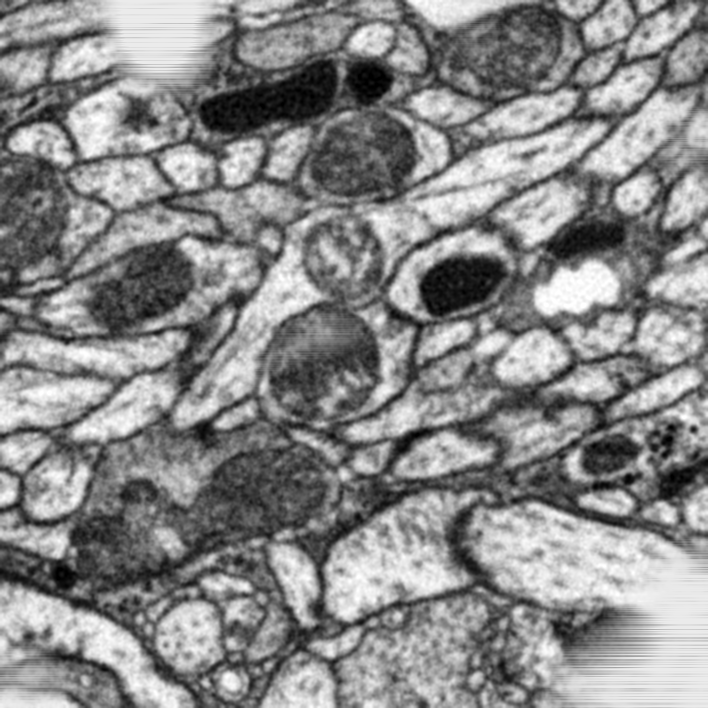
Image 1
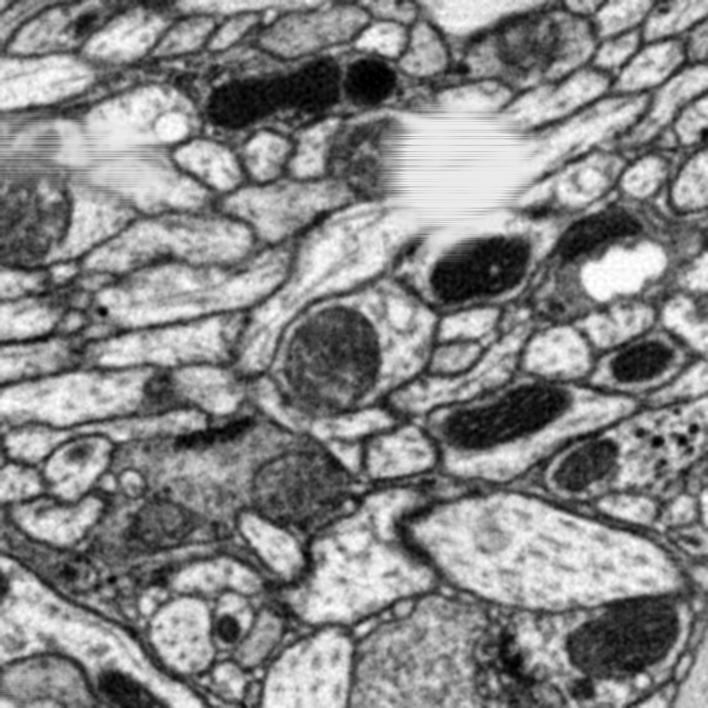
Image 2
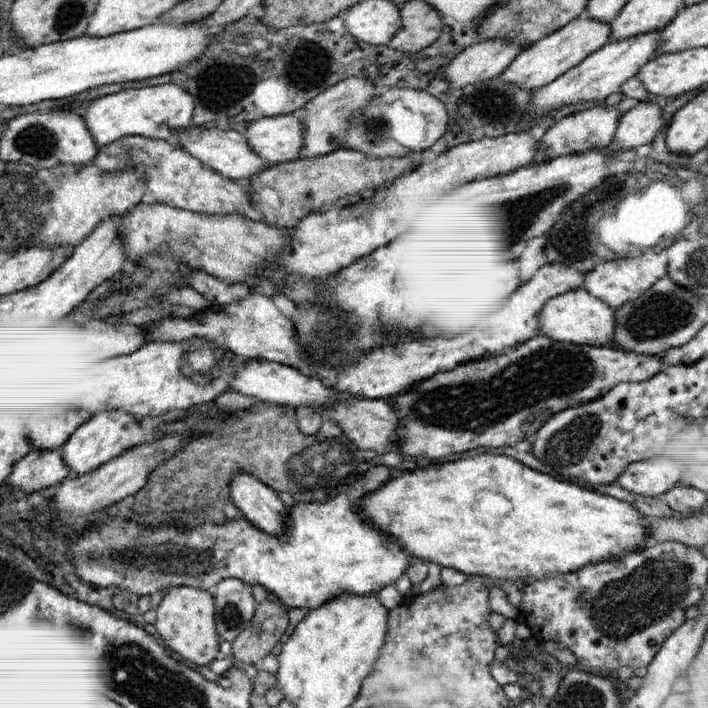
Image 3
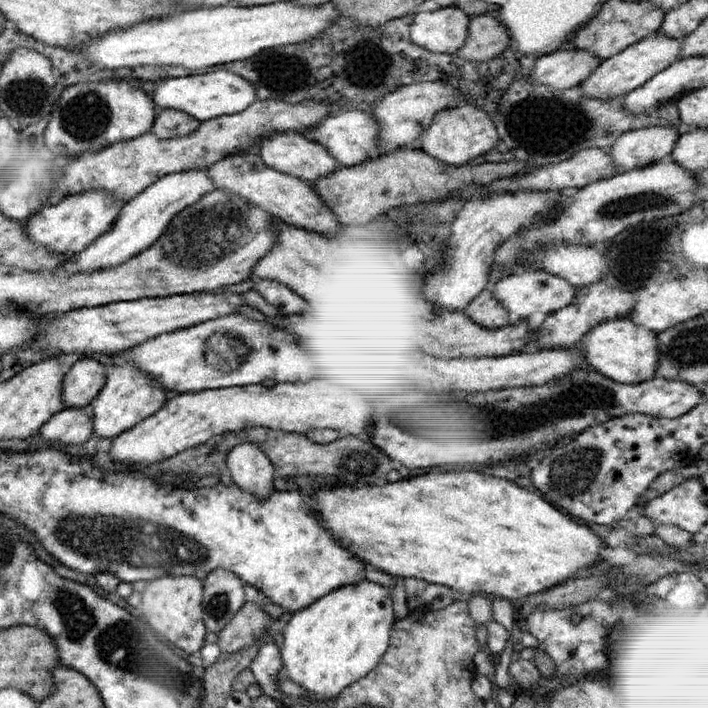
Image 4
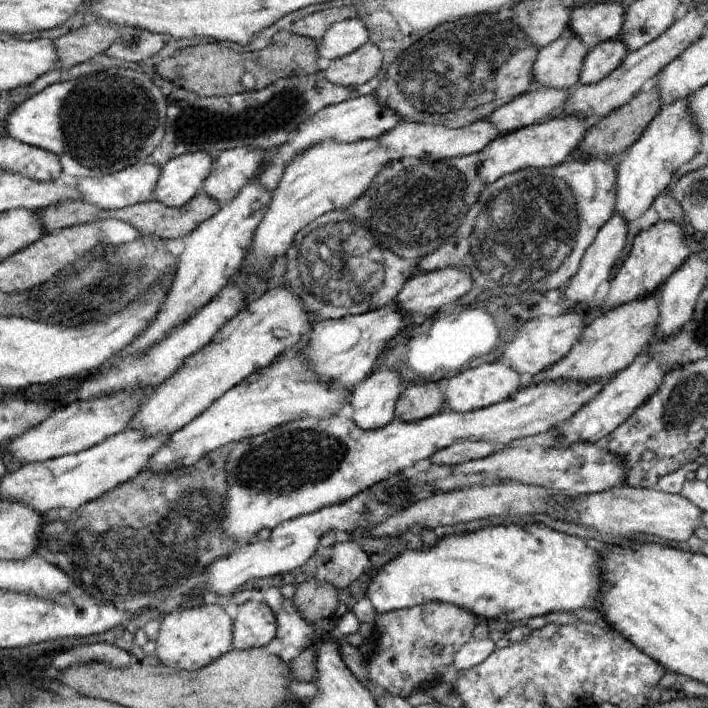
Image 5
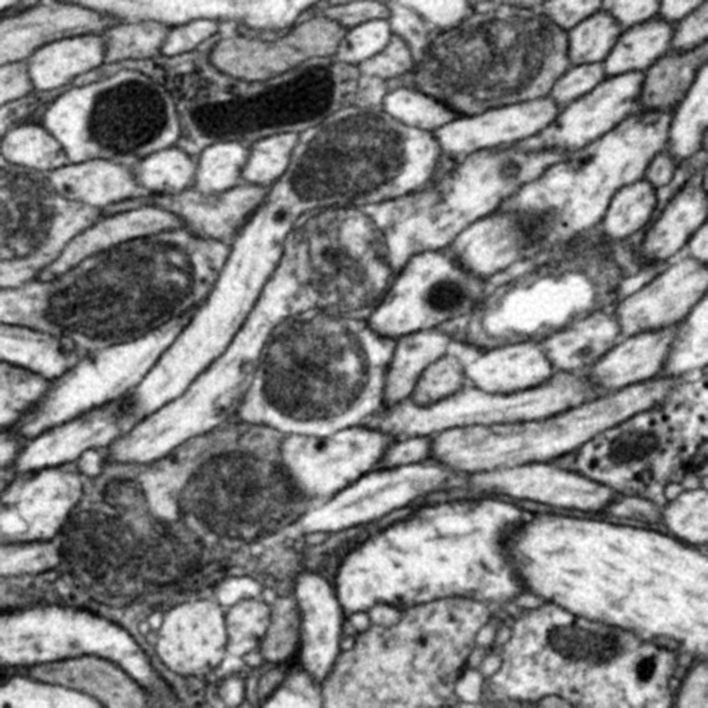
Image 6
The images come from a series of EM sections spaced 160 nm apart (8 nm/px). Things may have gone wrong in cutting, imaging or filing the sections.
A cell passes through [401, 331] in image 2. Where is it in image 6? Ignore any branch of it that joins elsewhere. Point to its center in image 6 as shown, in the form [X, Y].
[318, 375]

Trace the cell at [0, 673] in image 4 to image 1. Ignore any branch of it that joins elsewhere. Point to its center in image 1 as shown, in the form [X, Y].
[97, 688]

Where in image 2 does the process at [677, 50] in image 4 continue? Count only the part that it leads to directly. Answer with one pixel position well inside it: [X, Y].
[548, 104]

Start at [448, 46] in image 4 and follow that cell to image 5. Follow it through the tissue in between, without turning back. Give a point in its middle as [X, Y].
[343, 38]

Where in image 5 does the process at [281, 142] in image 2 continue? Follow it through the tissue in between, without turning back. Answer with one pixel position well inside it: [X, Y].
[179, 182]

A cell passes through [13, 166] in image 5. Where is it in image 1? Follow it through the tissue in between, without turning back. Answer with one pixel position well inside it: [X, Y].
[45, 140]

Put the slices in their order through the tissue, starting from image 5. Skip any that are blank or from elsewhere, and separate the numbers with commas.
5, 6, 1, 2, 3, 4

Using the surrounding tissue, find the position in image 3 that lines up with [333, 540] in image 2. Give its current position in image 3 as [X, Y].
[338, 521]

